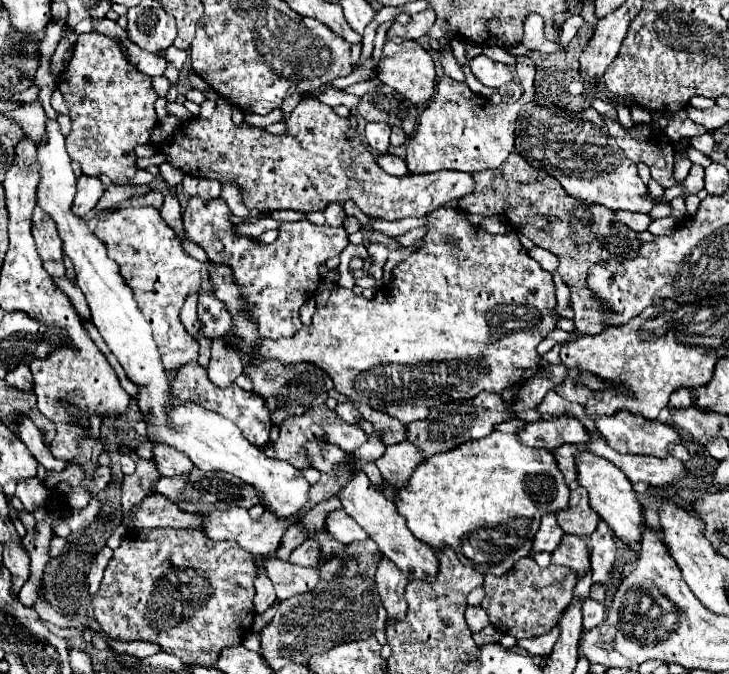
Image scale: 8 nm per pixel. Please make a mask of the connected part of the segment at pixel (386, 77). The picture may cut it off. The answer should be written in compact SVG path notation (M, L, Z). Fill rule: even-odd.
M391 39L385 41L383 45L383 55L377 65L377 77L393 87L397 93L407 97L411 103L425 103L431 99L435 91L435 61L427 49L421 47L421 43L405 39L403 43L395 43Z

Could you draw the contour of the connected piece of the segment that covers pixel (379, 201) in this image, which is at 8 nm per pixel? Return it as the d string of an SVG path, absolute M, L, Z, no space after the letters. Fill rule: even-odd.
M219 97L217 109L209 119L191 119L187 123L181 123L175 135L161 145L161 151L169 155L169 163L181 169L187 175L193 177L207 177L217 179L221 183L235 181L241 187L243 201L247 209L255 209L261 213L271 213L277 209L293 209L301 213L309 211L321 211L329 203L345 203L347 199L353 199L357 207L365 215L373 215L385 221L397 221L403 217L425 217L427 213L443 207L445 203L455 203L463 195L475 191L475 181L471 173L461 171L437 171L427 175L407 175L407 177L393 177L387 175L373 159L373 155L361 145L359 135L353 133L347 119L333 113L333 109L325 103L321 103L317 97L303 97L295 111L291 113L287 121L289 131L285 135L271 135L265 129L257 127L235 127L231 121L231 107L229 103ZM347 135L353 137L353 141L347 141Z

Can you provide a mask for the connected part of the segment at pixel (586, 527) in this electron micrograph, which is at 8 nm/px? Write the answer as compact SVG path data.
M575 485L571 489L569 509L559 511L557 519L559 519L559 527L563 527L565 533L571 533L571 535L577 535L577 537L591 535L595 531L597 523L601 521L599 515L589 505L587 491L579 485Z

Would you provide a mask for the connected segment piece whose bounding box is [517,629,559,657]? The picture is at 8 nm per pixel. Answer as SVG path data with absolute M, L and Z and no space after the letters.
M553 629L551 635L543 635L543 637L537 637L537 639L520 639L517 641L518 646L529 651L529 655L541 655L541 657L547 657L555 645L559 637L559 629Z

